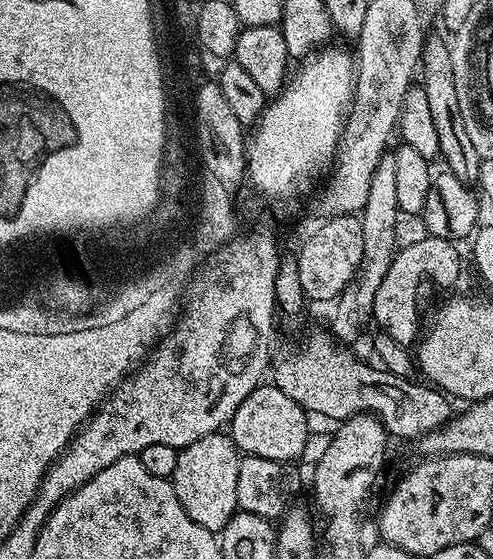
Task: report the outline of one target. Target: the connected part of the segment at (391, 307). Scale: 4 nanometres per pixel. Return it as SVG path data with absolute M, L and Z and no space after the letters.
M425 235L405 247L399 247L393 253L390 269L386 270L386 275L374 296L372 320L384 334L398 344L408 348L419 337L418 290L422 279L430 275L434 283L444 288L452 288L457 284L460 278L460 256L455 247L457 248L457 245L452 240Z

